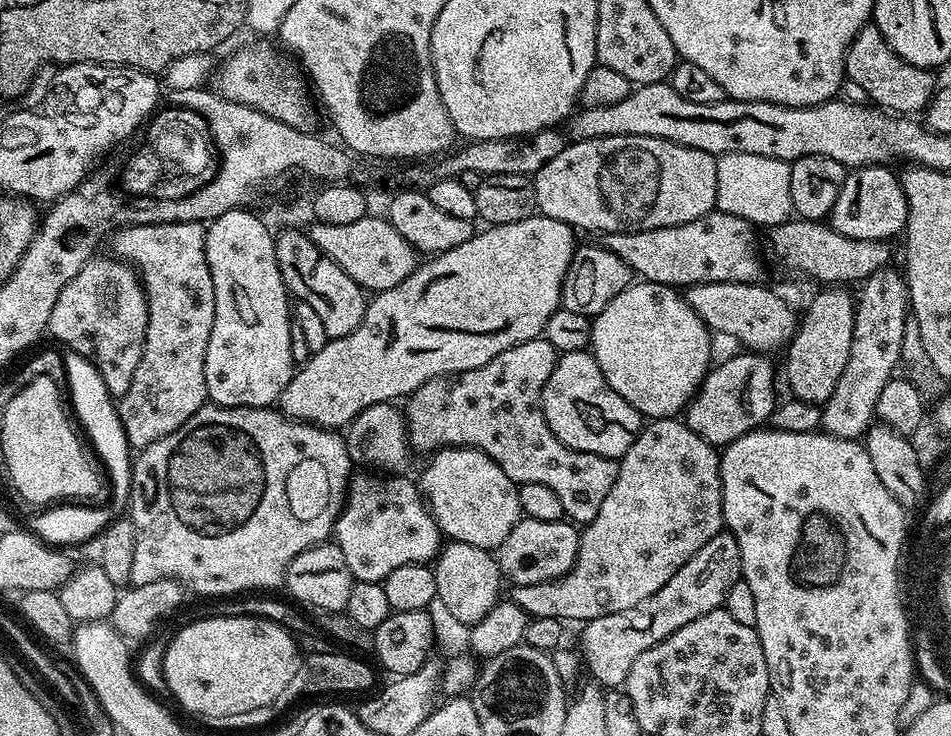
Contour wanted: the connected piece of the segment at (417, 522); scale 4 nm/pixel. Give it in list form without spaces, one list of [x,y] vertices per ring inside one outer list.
[[[360,474],[353,475],[348,482],[346,503],[336,520],[334,542],[350,566],[350,574],[356,582],[379,584],[398,566],[428,564],[435,561],[442,547],[442,533],[415,479],[407,480],[404,474]]]

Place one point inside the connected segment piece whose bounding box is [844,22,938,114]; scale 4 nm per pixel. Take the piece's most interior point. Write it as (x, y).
(895, 86)

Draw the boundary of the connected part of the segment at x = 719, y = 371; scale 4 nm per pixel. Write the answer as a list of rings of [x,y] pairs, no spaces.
[[[740,350],[737,356],[724,360],[720,365],[709,367],[708,373],[700,384],[695,396],[688,402],[682,413],[684,424],[694,434],[701,436],[704,441],[713,446],[723,446],[732,440],[745,436],[747,432],[754,432],[757,428],[767,425],[776,410],[778,397],[776,397],[776,380],[778,384],[778,368],[771,364],[767,355],[751,350]]]

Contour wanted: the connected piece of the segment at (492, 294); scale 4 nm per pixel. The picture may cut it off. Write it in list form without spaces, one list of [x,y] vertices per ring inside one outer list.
[[[533,214],[522,218],[522,222],[506,222],[505,224],[494,224],[483,229],[485,232],[477,231],[462,246],[454,246],[454,250],[437,252],[425,262],[417,263],[416,269],[398,286],[390,286],[390,290],[375,293],[368,300],[368,308],[364,311],[362,322],[358,322],[358,330],[350,330],[337,340],[329,340],[322,350],[311,353],[305,364],[299,365],[293,371],[286,390],[282,390],[278,401],[279,411],[292,420],[302,420],[305,424],[317,424],[319,428],[329,430],[340,430],[351,424],[356,416],[362,414],[370,406],[375,404],[386,404],[399,401],[398,398],[407,398],[417,392],[426,382],[430,382],[439,376],[450,376],[457,372],[469,372],[478,366],[486,366],[490,358],[498,358],[502,350],[510,350],[510,346],[518,346],[522,342],[530,342],[537,339],[543,333],[546,322],[550,322],[550,314],[554,314],[561,307],[562,286],[566,274],[570,270],[572,255],[578,247],[576,241],[577,233],[566,222],[558,222],[558,218],[550,218]]]

